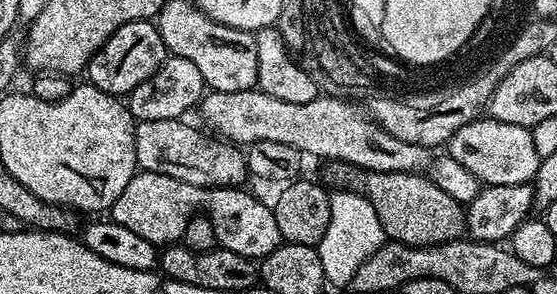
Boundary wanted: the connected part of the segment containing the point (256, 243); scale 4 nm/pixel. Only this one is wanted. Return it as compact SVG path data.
M138 171L127 182L123 194L115 198L111 219L127 230L135 230L147 242L158 246L173 246L184 237L187 222L198 214L209 217L215 226L217 244L240 256L263 258L283 243L275 214L268 203L256 200L244 187L200 188L191 182L171 178L154 172Z

